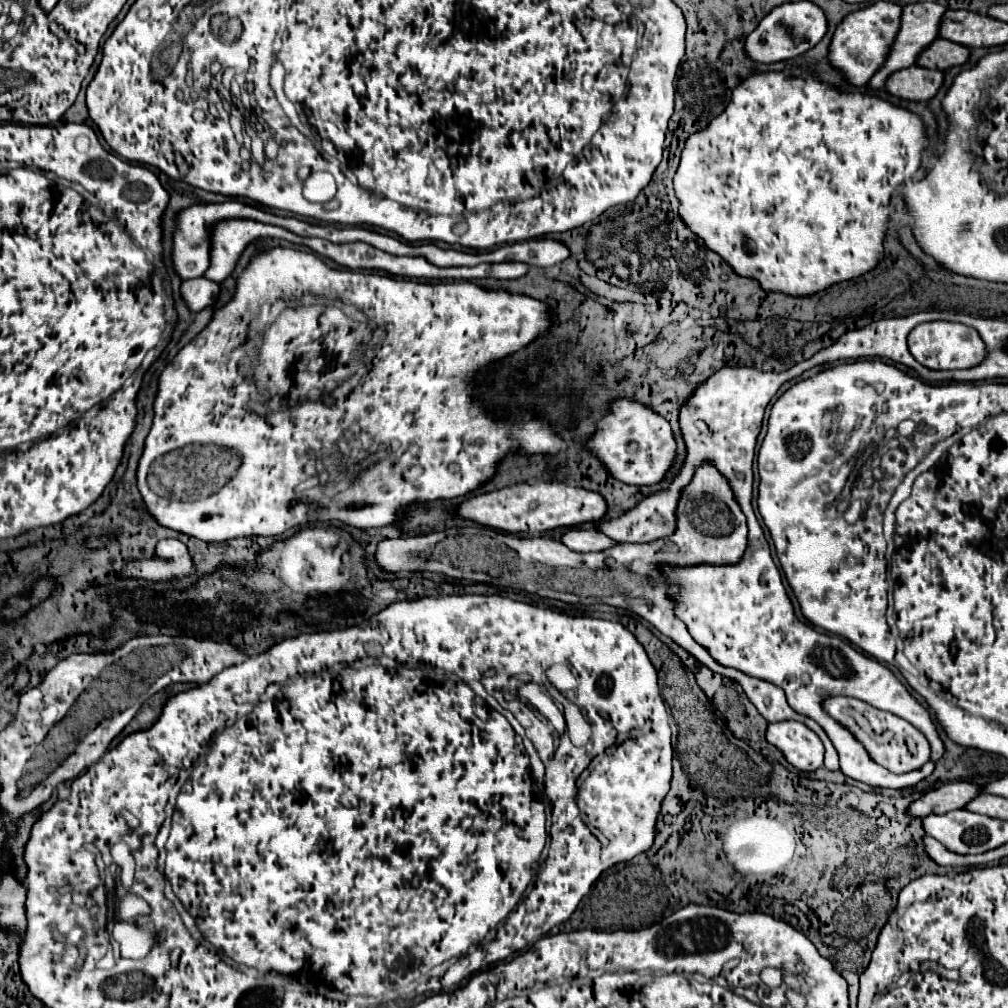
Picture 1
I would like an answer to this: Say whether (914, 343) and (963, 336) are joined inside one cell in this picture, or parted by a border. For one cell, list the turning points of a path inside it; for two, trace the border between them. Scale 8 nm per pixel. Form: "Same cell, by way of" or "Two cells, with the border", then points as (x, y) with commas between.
Same cell, by way of (942, 340)

